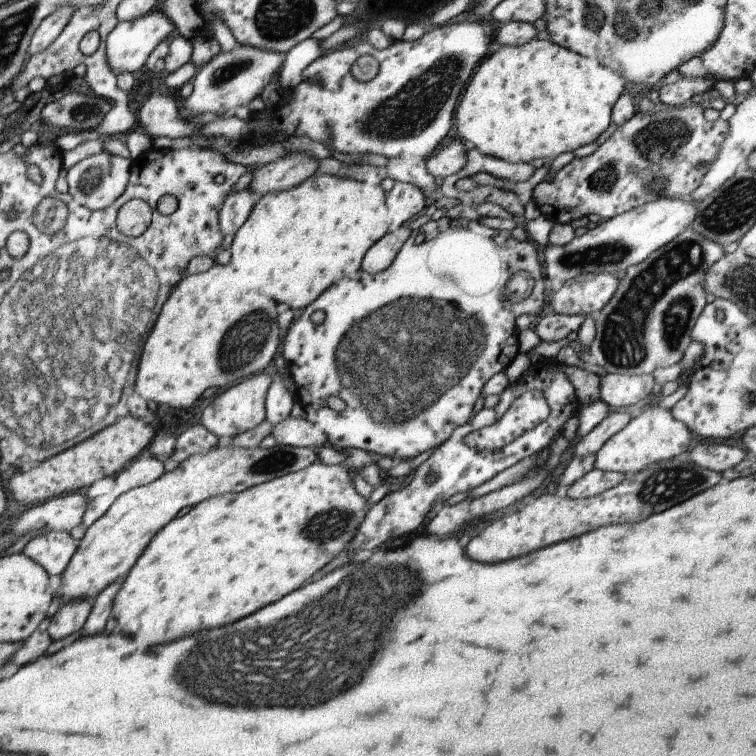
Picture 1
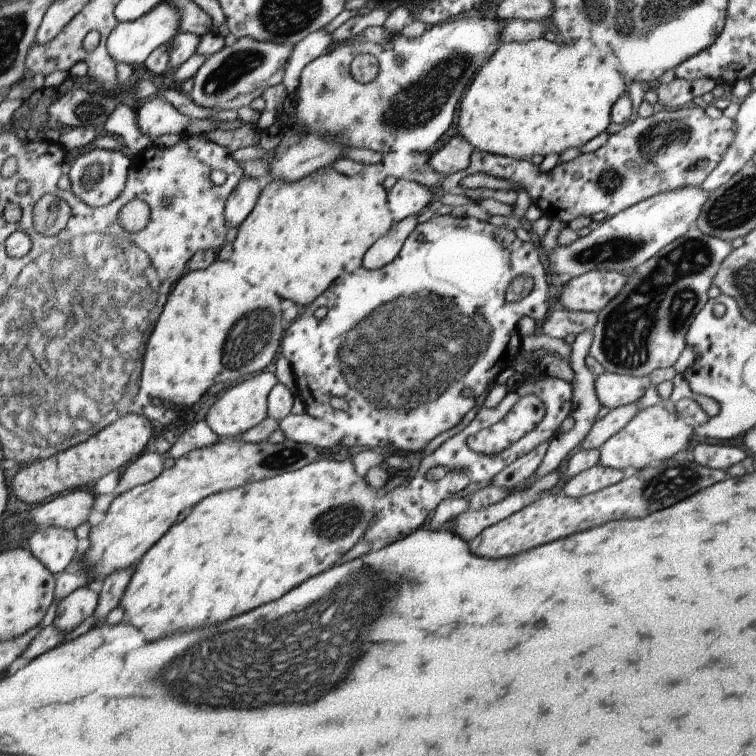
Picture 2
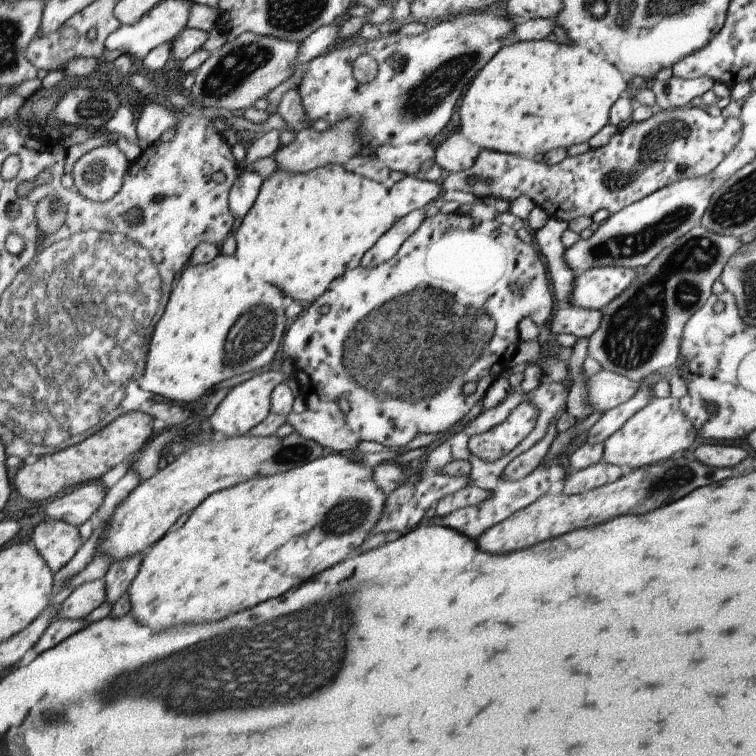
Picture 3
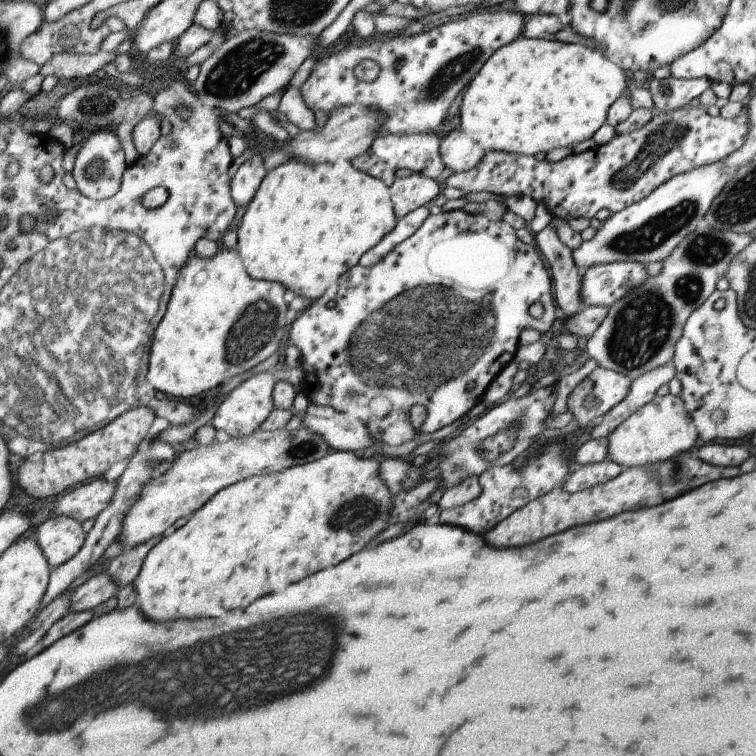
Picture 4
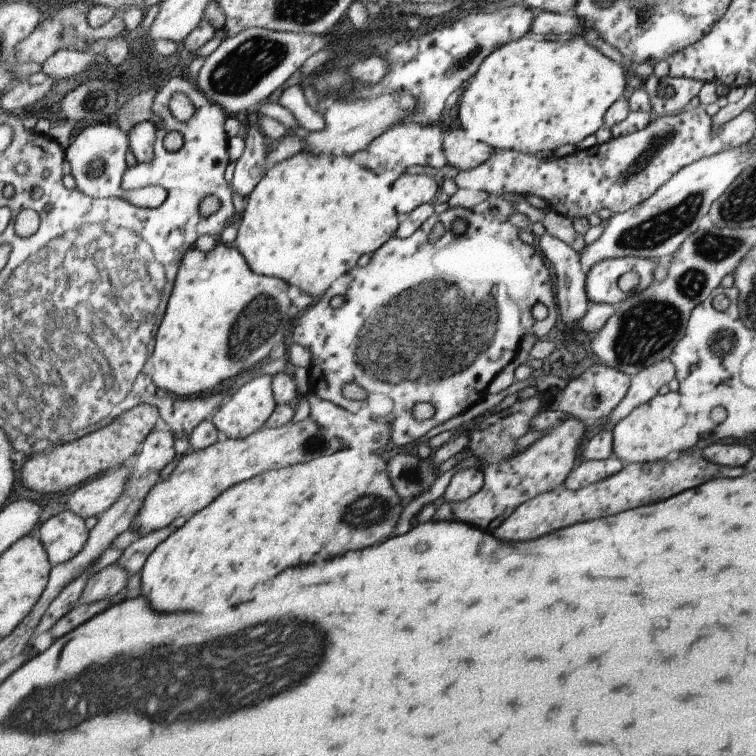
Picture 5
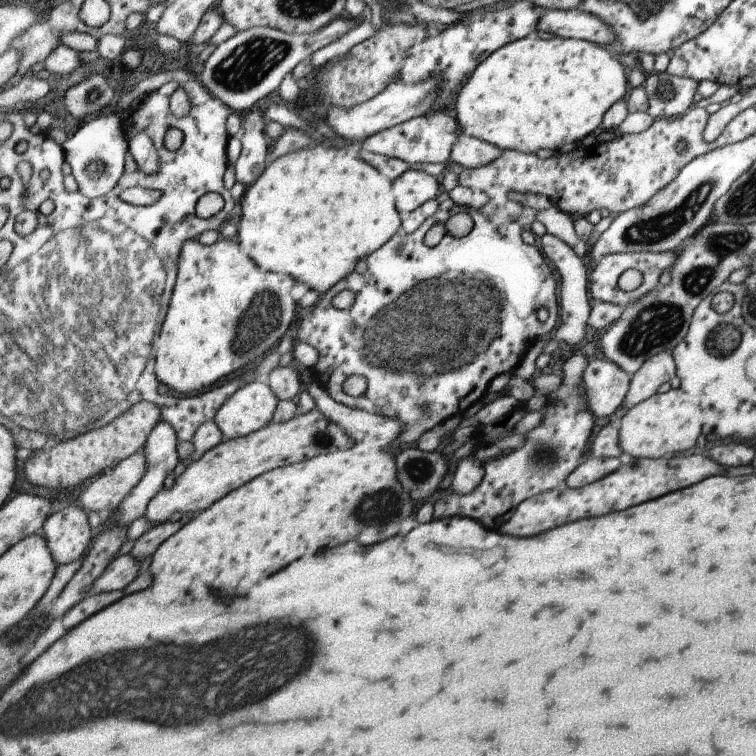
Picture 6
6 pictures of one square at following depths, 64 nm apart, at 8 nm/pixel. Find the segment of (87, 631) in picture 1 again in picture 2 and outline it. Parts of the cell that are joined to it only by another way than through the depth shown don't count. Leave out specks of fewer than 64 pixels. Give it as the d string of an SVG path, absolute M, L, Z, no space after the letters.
M136 566L123 568L111 576L107 576L99 585L100 599L99 606L94 612L96 623L93 626L101 626L107 622L109 612L113 612L127 592L127 587L131 584L135 576Z

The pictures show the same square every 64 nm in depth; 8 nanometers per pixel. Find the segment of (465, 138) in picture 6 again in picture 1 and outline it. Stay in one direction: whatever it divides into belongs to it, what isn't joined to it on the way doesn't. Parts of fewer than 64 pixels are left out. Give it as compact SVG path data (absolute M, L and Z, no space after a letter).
M456 138L435 156L430 156L427 159L427 170L433 176L443 179L463 170L467 166L468 148L469 146L467 144Z

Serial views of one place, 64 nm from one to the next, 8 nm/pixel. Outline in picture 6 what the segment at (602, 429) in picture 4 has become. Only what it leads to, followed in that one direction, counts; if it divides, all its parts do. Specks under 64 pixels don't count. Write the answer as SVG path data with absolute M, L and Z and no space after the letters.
M664 351L650 357L631 376L627 393L620 407L626 410L631 409L639 402L654 396L661 384L669 382L676 376L675 372L670 351Z

